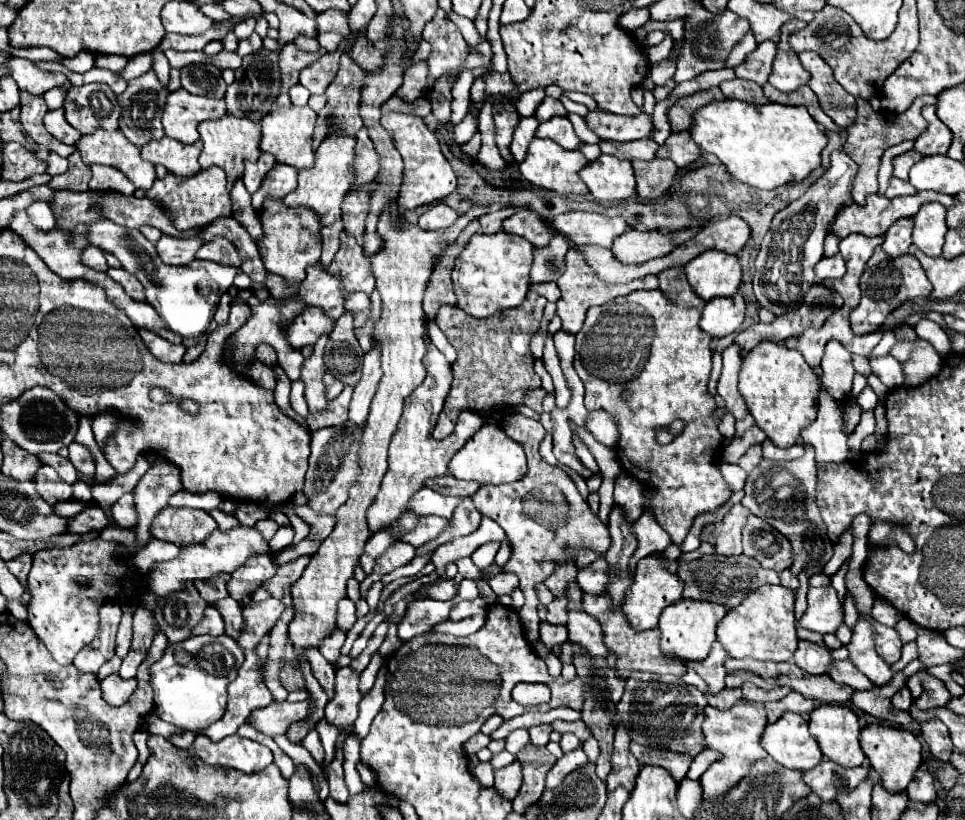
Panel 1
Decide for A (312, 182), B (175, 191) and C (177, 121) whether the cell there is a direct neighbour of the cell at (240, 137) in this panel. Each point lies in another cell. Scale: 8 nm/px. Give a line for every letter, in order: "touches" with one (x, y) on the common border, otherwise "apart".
A: apart
B: touches (221, 169)
C: touches (205, 120)

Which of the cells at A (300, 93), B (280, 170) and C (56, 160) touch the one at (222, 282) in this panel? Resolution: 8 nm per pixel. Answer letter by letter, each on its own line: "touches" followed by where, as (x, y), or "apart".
A: apart
B: apart
C: apart

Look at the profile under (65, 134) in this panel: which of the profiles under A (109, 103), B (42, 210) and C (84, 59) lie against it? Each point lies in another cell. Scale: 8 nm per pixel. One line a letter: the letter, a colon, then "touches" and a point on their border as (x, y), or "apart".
A: touches (70, 123)
B: apart
C: apart

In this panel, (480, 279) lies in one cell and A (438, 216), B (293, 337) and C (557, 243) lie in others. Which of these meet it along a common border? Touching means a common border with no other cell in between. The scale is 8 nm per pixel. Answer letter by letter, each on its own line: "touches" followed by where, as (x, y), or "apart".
A: apart
B: apart
C: touches (531, 266)

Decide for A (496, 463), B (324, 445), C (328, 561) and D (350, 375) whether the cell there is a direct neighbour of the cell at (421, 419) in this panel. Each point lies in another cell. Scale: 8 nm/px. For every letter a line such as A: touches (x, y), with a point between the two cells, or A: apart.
A: touches (462, 447)
B: apart
C: touches (394, 433)
D: apart

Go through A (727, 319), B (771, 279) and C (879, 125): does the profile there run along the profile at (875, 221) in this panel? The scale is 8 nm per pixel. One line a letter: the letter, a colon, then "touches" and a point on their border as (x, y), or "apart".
A: apart
B: touches (835, 214)
C: touches (865, 199)

